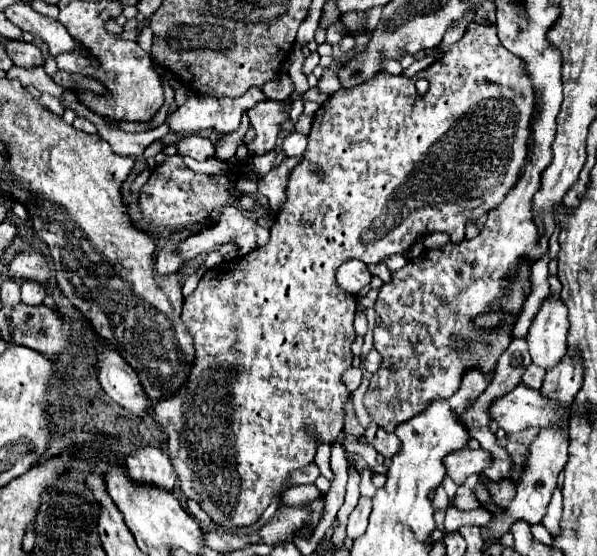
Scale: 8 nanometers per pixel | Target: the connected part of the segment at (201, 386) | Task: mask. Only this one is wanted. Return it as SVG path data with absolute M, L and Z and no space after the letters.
M479 22L469 24L465 36L457 44L453 44L443 54L441 60L437 60L427 70L423 70L421 78L429 82L429 90L425 94L417 94L415 90L417 76L413 78L391 76L387 72L377 74L373 80L367 80L357 88L337 90L335 94L331 94L327 102L323 102L317 114L313 116L313 128L307 136L309 142L307 142L305 156L289 176L287 190L285 190L287 200L275 216L275 222L269 230L271 234L269 242L263 248L257 248L243 258L221 262L219 266L207 270L199 280L199 286L195 288L195 292L189 294L183 302L181 320L187 324L189 334L195 340L197 358L191 368L189 382L185 384L185 388L181 388L181 394L175 394L163 402L157 402L155 414L167 432L169 458L173 460L173 468L177 472L185 498L193 498L221 528L243 528L243 526L255 524L261 518L263 510L271 504L275 494L283 490L285 476L291 470L305 468L307 464L313 462L317 442L309 436L309 432L319 434L327 444L335 442L337 436L343 432L345 402L349 398L349 390L341 382L341 376L351 366L351 360L353 360L353 352L349 346L355 340L353 316L357 310L355 306L357 298L339 288L335 280L337 268L349 258L357 258L365 264L377 264L381 260L387 260L393 254L405 254L409 252L411 244L419 236L427 236L431 232L447 232L451 236L451 242L457 244L459 240L465 238L465 224L469 220L479 220L489 212L489 208L495 208L505 198L505 194L517 182L517 176L527 160L527 136L529 136L529 120L533 112L533 86L529 84L529 78L523 72L523 60L513 56L505 48L501 48L501 42L497 40L497 30L493 28L493 24L479 24Z

